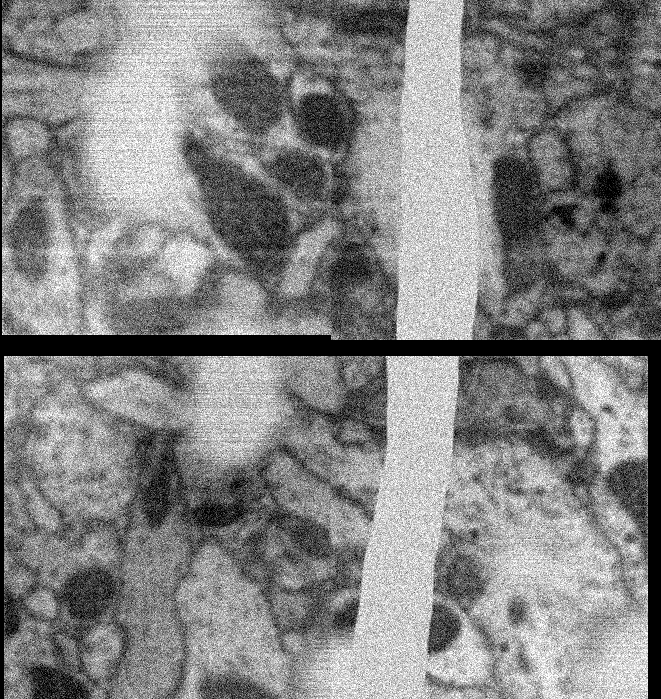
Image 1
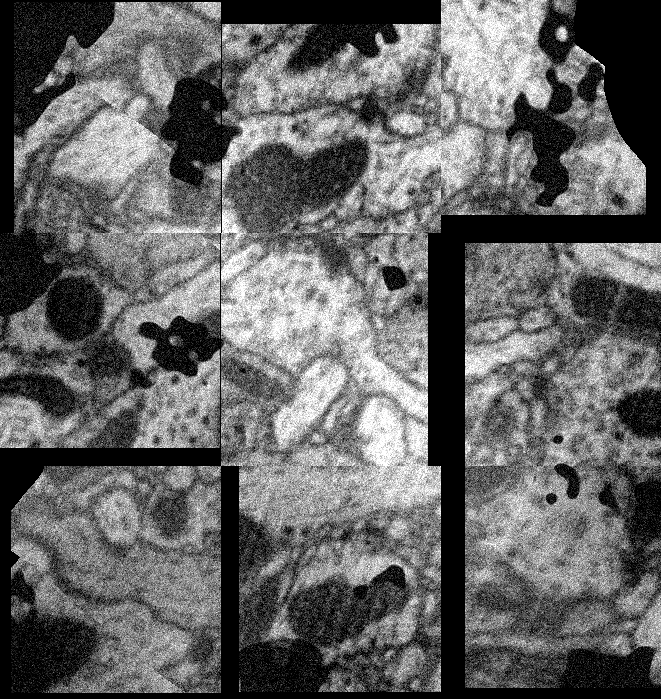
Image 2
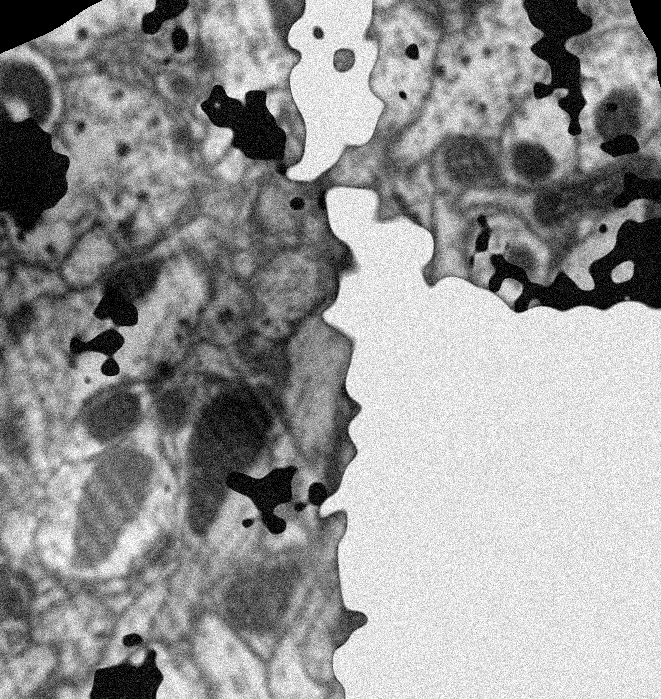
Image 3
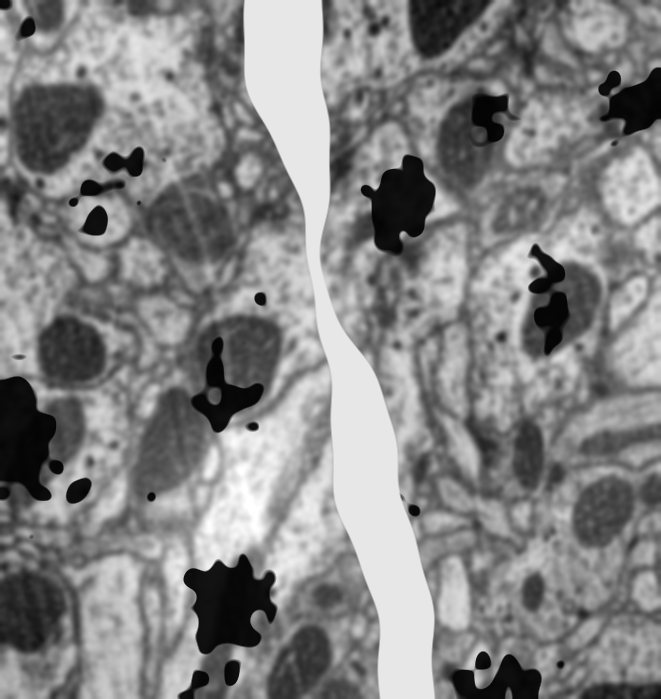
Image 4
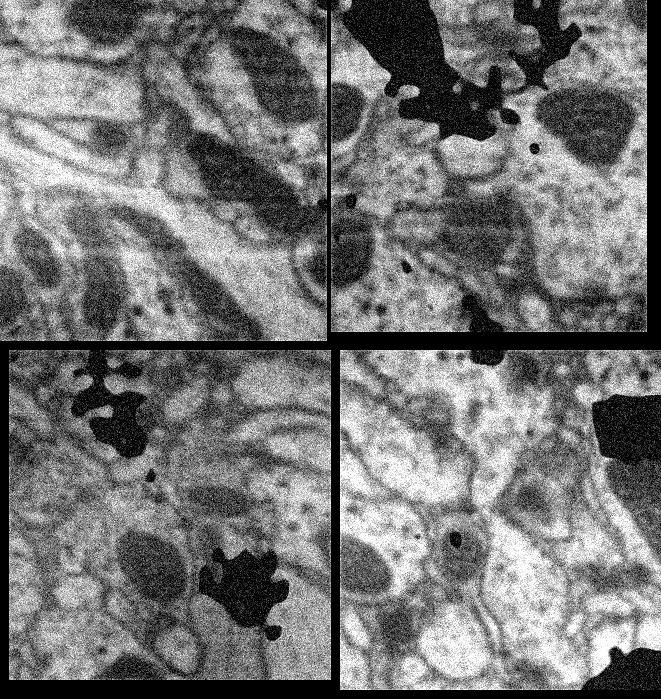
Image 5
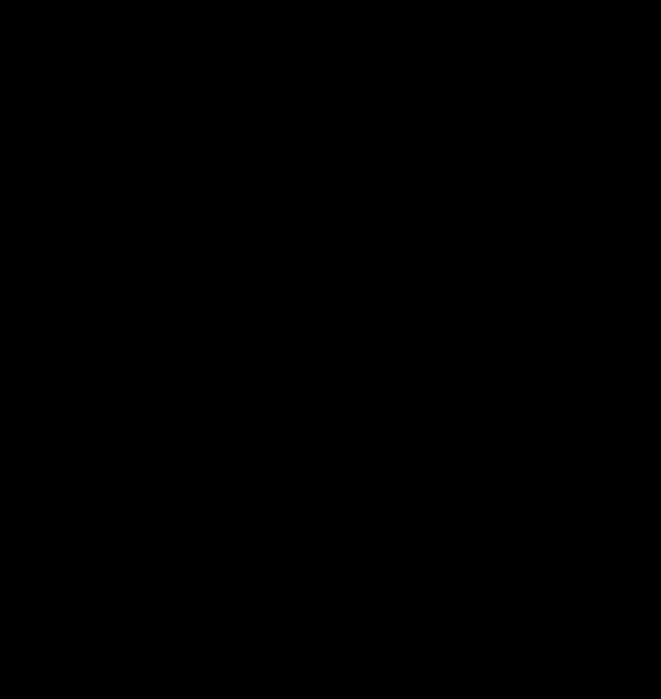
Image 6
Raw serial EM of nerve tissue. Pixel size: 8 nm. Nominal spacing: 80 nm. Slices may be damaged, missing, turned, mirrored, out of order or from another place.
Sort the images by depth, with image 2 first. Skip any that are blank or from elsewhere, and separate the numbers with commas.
2, 1, 3, 5, 4

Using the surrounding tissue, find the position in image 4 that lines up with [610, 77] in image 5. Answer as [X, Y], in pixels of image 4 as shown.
[0, 120]

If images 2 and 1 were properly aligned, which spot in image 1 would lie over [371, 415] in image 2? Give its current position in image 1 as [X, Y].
[138, 313]

